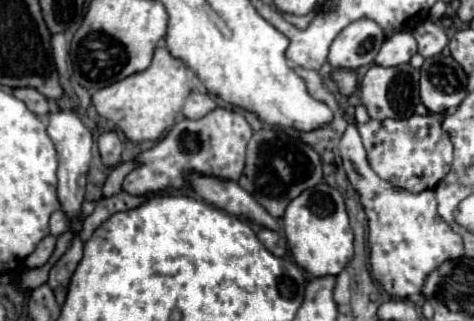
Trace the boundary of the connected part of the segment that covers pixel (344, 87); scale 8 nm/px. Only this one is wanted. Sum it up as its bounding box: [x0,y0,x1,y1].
[328,69,358,97]

